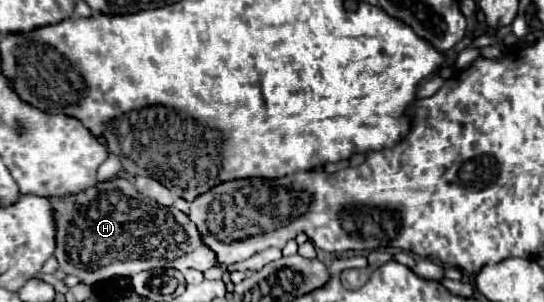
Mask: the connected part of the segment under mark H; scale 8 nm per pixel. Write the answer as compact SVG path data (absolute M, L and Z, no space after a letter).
M111 178L107 182L97 182L93 188L87 188L85 192L77 192L69 196L49 196L49 200L53 204L53 216L57 228L55 258L59 262L59 268L65 274L73 274L81 278L81 282L87 286L99 286L105 280L113 280L115 276L117 278L133 276L153 268L165 268L165 270L177 268L181 272L195 268L199 272L205 272L211 266L223 266L217 264L217 256L213 256L213 252L205 248L201 234L197 232L197 226L189 220L187 214L183 214L175 206L171 208L161 206L155 200L141 196L139 192L135 196L135 186L125 178Z

